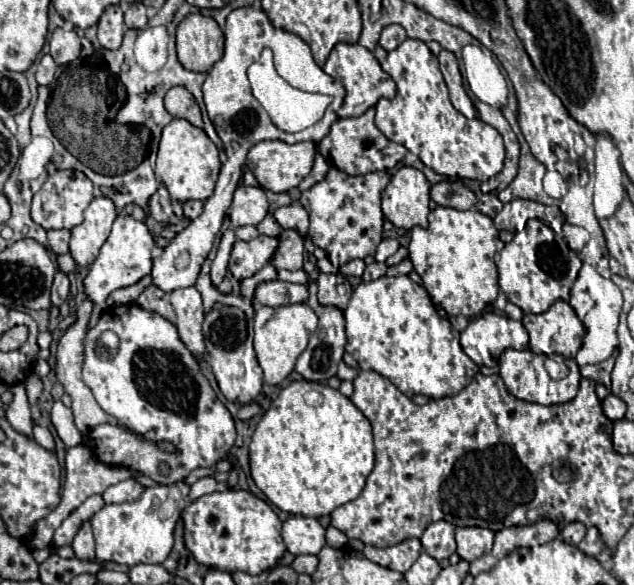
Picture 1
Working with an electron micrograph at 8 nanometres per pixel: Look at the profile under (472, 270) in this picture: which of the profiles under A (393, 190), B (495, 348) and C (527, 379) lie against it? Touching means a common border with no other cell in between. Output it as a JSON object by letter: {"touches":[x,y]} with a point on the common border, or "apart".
{"A":{"touches":[421,226]},"B":{"touches":[479,314]},"C":"apart"}

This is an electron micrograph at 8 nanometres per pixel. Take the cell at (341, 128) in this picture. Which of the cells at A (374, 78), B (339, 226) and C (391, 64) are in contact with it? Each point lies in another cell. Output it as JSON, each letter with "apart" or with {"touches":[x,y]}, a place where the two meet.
{"A":{"touches":[356,116]},"B":{"touches":[356,174]},"C":{"touches":[384,133]}}

